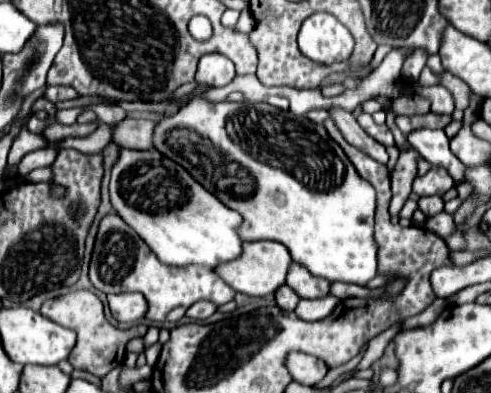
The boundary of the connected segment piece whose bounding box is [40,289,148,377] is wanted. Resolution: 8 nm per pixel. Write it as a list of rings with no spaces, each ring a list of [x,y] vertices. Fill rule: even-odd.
[[[86,289],[72,291],[72,293],[66,293],[62,297],[44,301],[40,313],[44,317],[68,327],[68,329],[74,329],[78,333],[78,341],[76,341],[68,361],[74,365],[74,369],[84,369],[84,371],[88,371],[88,373],[92,373],[96,377],[104,377],[114,367],[122,365],[124,363],[124,355],[126,355],[126,343],[132,337],[144,337],[146,329],[148,329],[146,325],[138,325],[138,327],[128,329],[128,331],[112,327],[106,321],[106,317],[104,317],[102,301],[92,291],[86,291]]]

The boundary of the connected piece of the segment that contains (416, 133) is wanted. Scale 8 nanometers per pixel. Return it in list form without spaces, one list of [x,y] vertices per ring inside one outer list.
[[[414,129],[412,133],[408,133],[408,143],[412,145],[412,149],[416,149],[428,163],[432,165],[442,165],[458,183],[462,183],[462,169],[464,163],[452,155],[450,147],[448,147],[448,137],[444,133],[444,129]]]

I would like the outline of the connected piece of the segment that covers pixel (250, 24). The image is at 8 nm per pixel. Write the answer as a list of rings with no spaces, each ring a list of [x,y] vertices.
[[[242,9],[242,15],[240,15],[238,23],[236,23],[236,29],[246,31],[246,33],[250,33],[254,29],[254,17],[252,17],[250,9]]]

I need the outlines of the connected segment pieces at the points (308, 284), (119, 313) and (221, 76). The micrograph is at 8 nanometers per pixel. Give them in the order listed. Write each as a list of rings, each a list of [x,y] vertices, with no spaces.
[[[292,263],[290,273],[286,277],[286,283],[302,297],[302,299],[322,299],[330,295],[330,281],[326,279],[318,279],[314,275],[308,273],[308,269],[304,269],[298,263]]]
[[[118,293],[108,295],[108,305],[114,315],[114,319],[122,323],[130,321],[142,321],[148,311],[148,303],[142,297],[142,293]]]
[[[208,53],[198,63],[196,81],[210,87],[224,87],[234,79],[234,75],[234,63],[228,57],[220,53]]]

